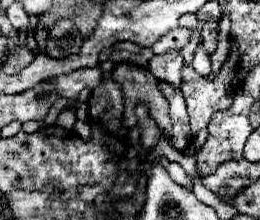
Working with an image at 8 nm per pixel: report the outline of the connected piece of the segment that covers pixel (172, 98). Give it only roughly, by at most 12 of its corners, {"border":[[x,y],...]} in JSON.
{"border":[[164,80],[158,86],[170,104],[170,144],[184,152],[192,142],[182,92]]}

